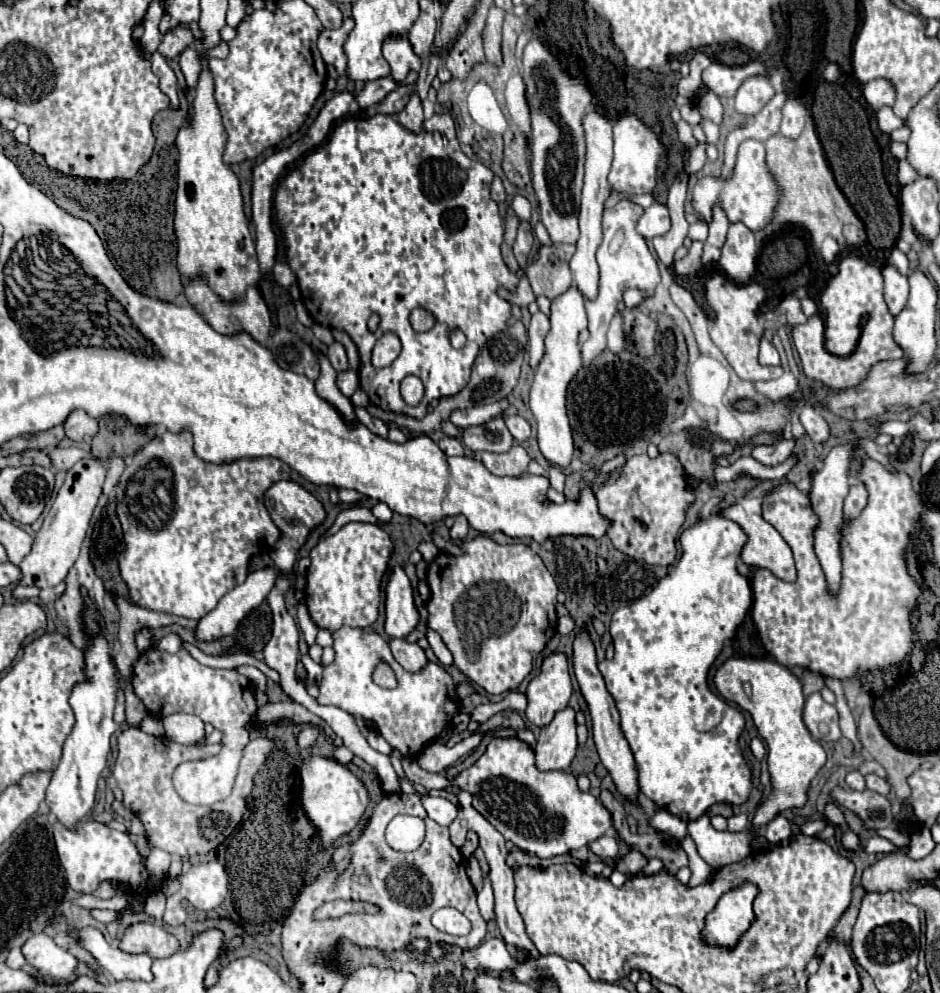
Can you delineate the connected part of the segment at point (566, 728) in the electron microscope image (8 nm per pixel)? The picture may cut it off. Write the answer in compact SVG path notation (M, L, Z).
M564 708L540 734L534 756L538 770L566 770L576 754L574 710Z

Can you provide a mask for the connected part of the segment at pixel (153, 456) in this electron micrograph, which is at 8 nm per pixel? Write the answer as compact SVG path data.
M164 432L160 438L146 444L136 456L126 460L126 470L116 494L116 512L122 520L126 542L120 554L120 572L130 588L132 600L142 608L196 620L214 610L228 590L244 582L252 554L270 550L278 542L280 530L276 530L264 506L264 494L274 482L290 478L290 466L276 458L238 460L220 466L204 462L194 454L192 436L188 436L188 432Z

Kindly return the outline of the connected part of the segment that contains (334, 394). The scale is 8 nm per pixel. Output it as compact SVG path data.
M316 352L316 356L318 356L318 362L320 362L320 376L314 382L316 394L320 394L320 398L330 402L348 424L356 424L358 418L354 414L354 406L352 406L350 398L346 398L336 386L336 370L332 368L330 360L322 352Z

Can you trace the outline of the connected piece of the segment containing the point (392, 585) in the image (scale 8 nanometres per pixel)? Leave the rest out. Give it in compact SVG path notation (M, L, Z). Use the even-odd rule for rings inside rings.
M396 566L386 582L386 634L390 638L406 638L420 622L420 614L414 606L412 586L400 566Z

